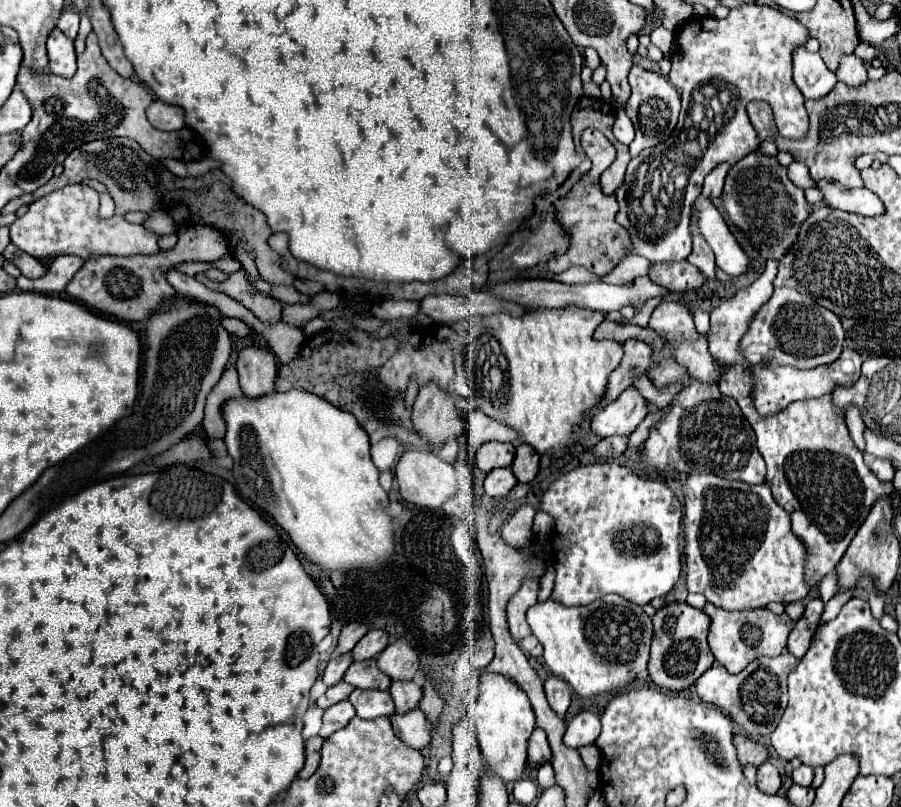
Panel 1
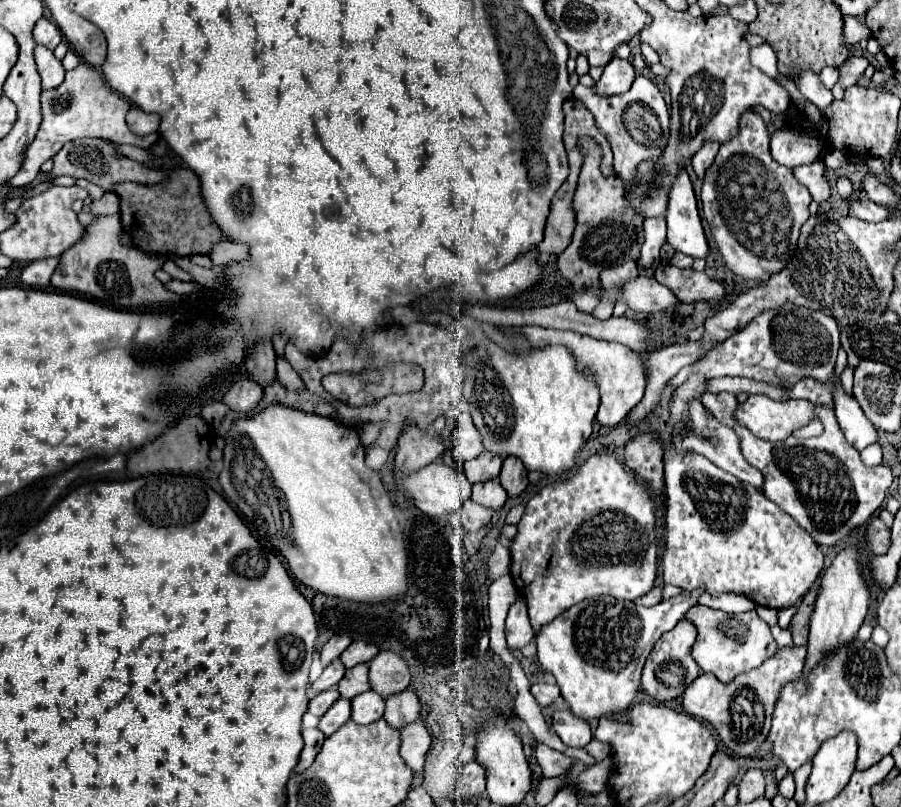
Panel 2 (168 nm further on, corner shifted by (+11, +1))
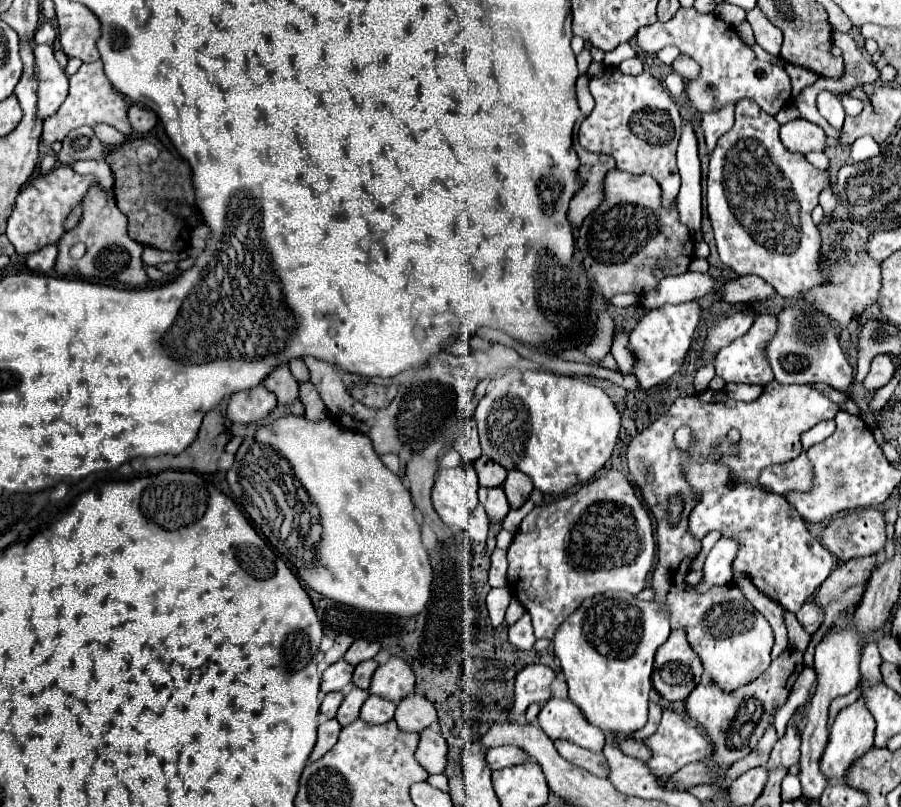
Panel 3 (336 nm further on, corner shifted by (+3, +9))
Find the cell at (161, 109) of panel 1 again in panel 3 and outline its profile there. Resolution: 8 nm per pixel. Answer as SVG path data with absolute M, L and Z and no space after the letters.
M131 105L127 117L129 117L131 127L133 127L135 133L139 133L139 135L147 135L147 133L157 125L157 115L155 115L153 111L141 109L139 105Z

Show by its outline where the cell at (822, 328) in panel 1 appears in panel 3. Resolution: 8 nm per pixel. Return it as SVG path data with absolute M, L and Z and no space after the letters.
M795 303L783 309L779 315L779 331L767 345L767 359L779 383L827 383L833 389L845 391L853 383L853 367L845 359L839 339L833 333L833 323L821 311Z

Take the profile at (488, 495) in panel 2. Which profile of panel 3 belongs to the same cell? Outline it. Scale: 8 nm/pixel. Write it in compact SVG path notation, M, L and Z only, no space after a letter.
M501 487L497 489L479 489L479 503L485 507L491 523L503 523L509 513L509 503L505 501L505 493Z

